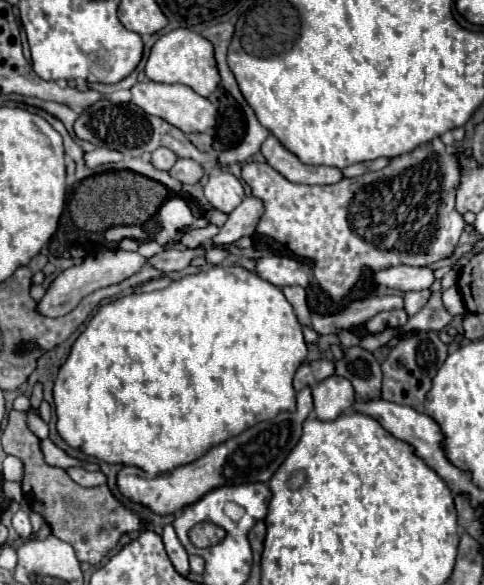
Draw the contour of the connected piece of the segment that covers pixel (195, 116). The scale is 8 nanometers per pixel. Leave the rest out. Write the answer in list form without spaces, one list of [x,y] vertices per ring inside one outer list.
[[[141,81],[131,87],[131,103],[141,107],[149,115],[165,119],[167,123],[175,125],[183,133],[207,131],[215,125],[217,119],[217,107],[209,99],[193,93],[193,89],[189,89],[187,85],[165,85],[155,81]]]

